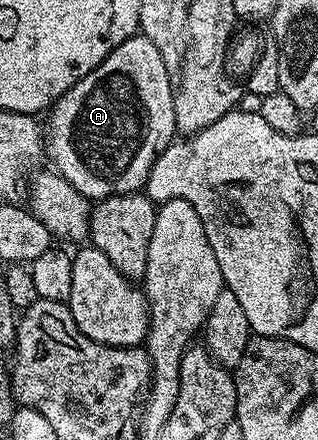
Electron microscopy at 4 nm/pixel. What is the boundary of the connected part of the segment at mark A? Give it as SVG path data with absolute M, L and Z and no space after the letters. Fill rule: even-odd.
M141 33L134 35L128 41L124 41L119 47L112 49L112 53L108 53L108 57L100 65L96 65L96 69L89 71L83 79L72 85L72 89L68 89L59 99L55 99L49 108L50 127L48 123L44 131L44 151L48 159L54 162L51 163L53 170L65 177L81 195L86 196L91 201L101 201L113 195L132 195L141 192L146 186L146 178L158 154L169 143L175 142L176 132L178 131L176 109L174 108L175 90L176 87L172 82L172 77L168 73L163 59L160 58L156 45L152 45L152 41L148 41L145 35Z

